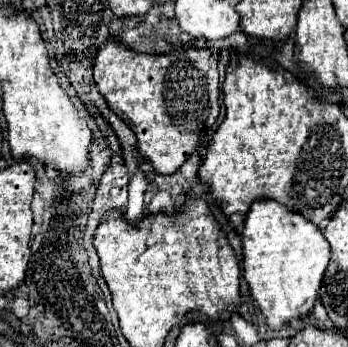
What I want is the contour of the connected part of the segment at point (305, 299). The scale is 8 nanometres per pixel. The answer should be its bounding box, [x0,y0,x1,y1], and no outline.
[244,200,330,330]

